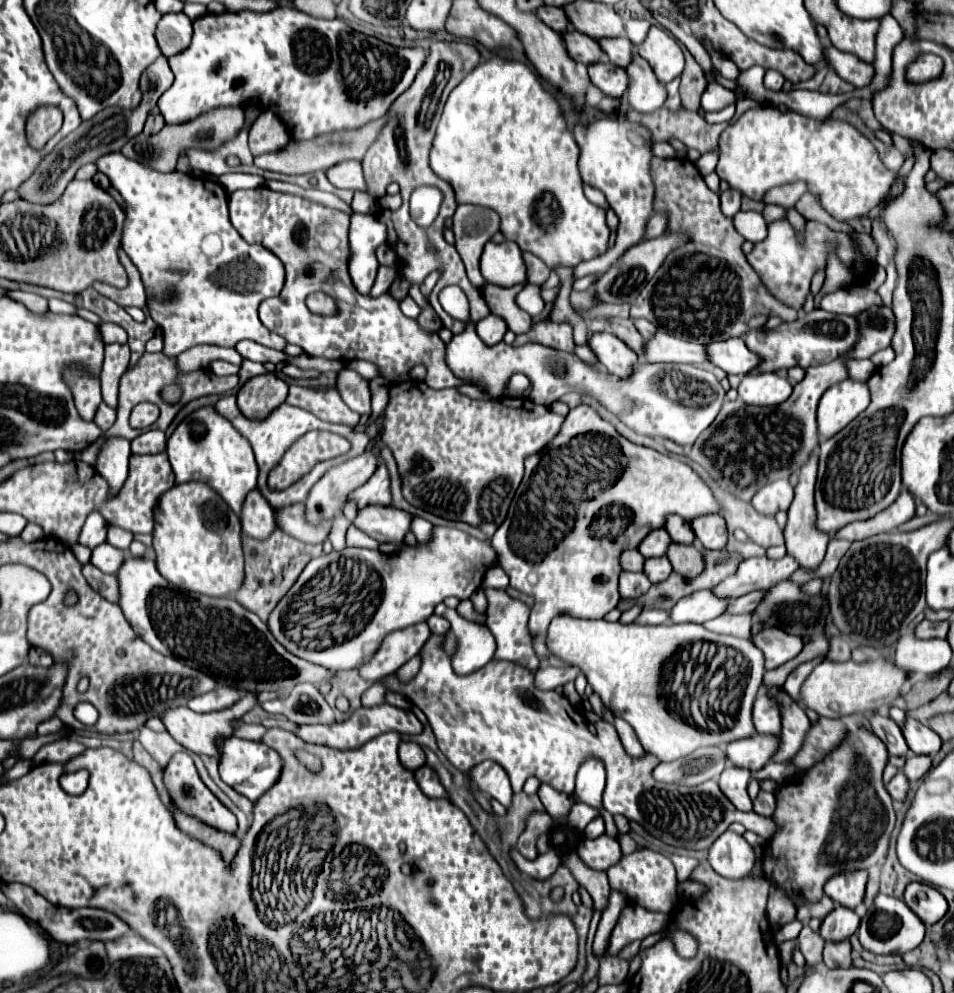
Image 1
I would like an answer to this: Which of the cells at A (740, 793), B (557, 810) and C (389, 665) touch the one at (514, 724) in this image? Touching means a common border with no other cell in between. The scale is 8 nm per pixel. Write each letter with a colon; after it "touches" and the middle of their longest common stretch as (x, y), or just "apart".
A: touches (730, 799)
B: touches (555, 788)
C: touches (424, 644)

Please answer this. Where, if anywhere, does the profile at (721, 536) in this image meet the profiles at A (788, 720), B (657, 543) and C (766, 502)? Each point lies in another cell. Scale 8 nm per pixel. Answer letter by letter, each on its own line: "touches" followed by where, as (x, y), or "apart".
A: apart
B: apart
C: apart

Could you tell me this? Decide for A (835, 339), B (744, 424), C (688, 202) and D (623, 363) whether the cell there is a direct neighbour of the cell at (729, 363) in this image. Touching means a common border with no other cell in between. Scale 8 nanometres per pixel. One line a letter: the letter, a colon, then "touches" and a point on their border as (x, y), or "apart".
A: touches (753, 352)
B: apart
C: touches (725, 339)
D: apart

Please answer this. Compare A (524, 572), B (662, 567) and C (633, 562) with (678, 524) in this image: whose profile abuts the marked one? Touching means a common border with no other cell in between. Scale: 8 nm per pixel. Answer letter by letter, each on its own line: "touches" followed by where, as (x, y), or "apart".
A: touches (678, 515)
B: apart
C: apart

